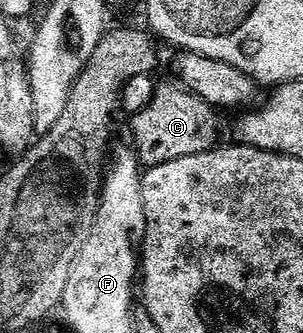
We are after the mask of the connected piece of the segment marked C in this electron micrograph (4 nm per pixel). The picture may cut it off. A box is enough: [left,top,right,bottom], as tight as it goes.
[131,83,219,169]

